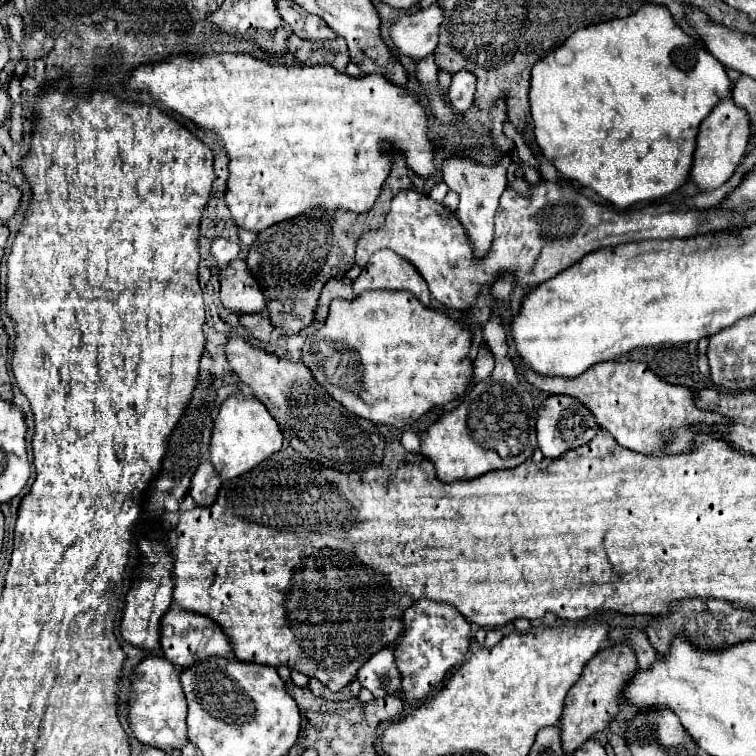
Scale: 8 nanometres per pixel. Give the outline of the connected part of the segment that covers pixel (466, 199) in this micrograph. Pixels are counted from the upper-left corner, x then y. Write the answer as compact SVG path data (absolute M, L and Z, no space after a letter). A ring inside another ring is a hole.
M507 155L497 167L485 169L485 165L477 165L469 159L453 157L443 163L443 181L449 185L451 191L459 195L459 207L455 215L459 215L459 221L463 227L467 227L467 237L471 237L471 247L475 249L475 255L481 257L491 247L493 237L493 215L499 205L499 197L507 187L507 167L511 163L511 157Z

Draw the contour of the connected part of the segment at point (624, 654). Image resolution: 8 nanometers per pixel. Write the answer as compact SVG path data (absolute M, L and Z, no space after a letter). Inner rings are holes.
M619 645L615 649L603 649L585 665L581 677L567 693L565 709L559 719L565 755L575 753L573 749L579 749L589 737L607 729L609 721L623 703L623 687L635 675L635 669L637 669L637 659L627 645Z

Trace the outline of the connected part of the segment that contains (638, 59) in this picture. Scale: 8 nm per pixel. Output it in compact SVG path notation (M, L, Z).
M643 5L643 9L639 9L635 15L630 15L627 19L615 19L615 21L607 21L575 31L563 42L563 45L539 61L531 71L529 103L531 103L531 119L535 127L535 141L543 151L545 159L553 163L557 171L563 173L567 179L593 189L603 199L613 203L617 209L627 209L637 201L657 201L661 197L667 197L673 191L677 191L681 185L685 185L693 165L693 151L695 151L699 125L711 113L715 103L727 95L729 95L729 79L725 67L715 57L711 57L711 53L703 49L703 45L697 39L687 35L683 29L679 29L679 25L673 21L667 9L663 9L661 5Z

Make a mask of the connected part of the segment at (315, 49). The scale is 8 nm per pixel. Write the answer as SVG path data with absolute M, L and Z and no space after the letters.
M343 37L335 39L317 39L317 41L303 41L295 55L315 55L313 63L331 65L337 71L345 71L349 65L347 57L347 43Z

